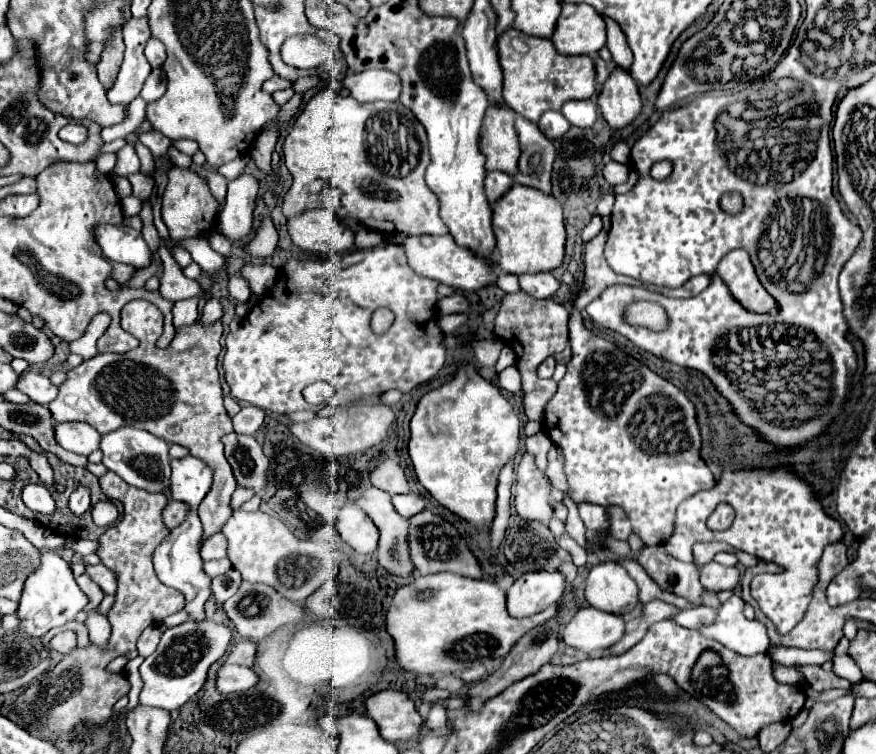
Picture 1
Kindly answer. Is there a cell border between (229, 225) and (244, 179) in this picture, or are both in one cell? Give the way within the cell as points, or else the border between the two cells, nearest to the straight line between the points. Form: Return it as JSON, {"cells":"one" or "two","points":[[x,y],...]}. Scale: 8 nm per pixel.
{"cells":"one","points":[[228,221]]}

